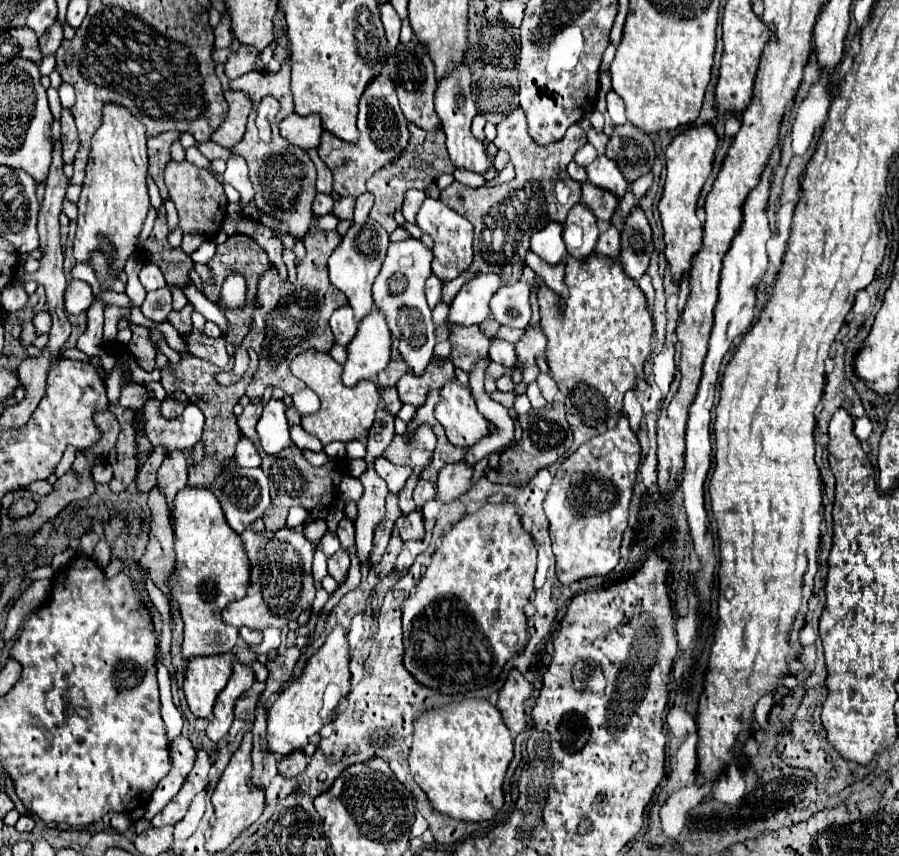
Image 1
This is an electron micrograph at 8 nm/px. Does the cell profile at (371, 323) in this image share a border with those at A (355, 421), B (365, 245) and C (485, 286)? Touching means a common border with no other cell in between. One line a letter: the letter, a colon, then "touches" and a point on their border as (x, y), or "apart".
A: touches (357, 383)
B: touches (366, 316)
C: apart

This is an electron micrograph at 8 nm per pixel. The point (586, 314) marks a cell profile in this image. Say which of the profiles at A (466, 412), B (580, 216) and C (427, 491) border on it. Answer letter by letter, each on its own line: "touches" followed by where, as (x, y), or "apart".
A: apart
B: touches (580, 260)
C: apart

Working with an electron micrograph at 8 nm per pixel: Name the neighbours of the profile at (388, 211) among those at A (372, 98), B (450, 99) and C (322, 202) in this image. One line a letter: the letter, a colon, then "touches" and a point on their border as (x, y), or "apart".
A: touches (391, 161)
B: touches (447, 149)
C: apart

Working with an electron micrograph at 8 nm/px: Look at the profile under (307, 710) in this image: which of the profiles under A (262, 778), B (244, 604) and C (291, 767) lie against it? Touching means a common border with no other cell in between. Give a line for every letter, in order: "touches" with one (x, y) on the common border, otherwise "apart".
A: touches (264, 738)
B: apart
C: touches (290, 754)

